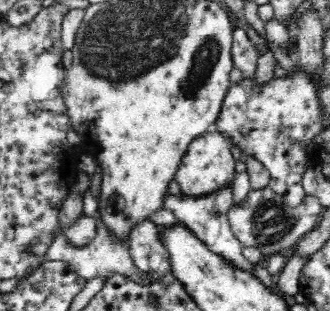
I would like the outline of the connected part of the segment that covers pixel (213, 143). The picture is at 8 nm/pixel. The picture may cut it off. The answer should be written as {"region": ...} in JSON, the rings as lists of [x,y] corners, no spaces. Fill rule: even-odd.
{"region":[[[219,131],[206,132],[192,141],[184,161],[178,167],[174,180],[178,183],[181,193],[188,197],[208,197],[222,191],[231,189],[236,185],[236,159],[232,155],[230,139]]]}

